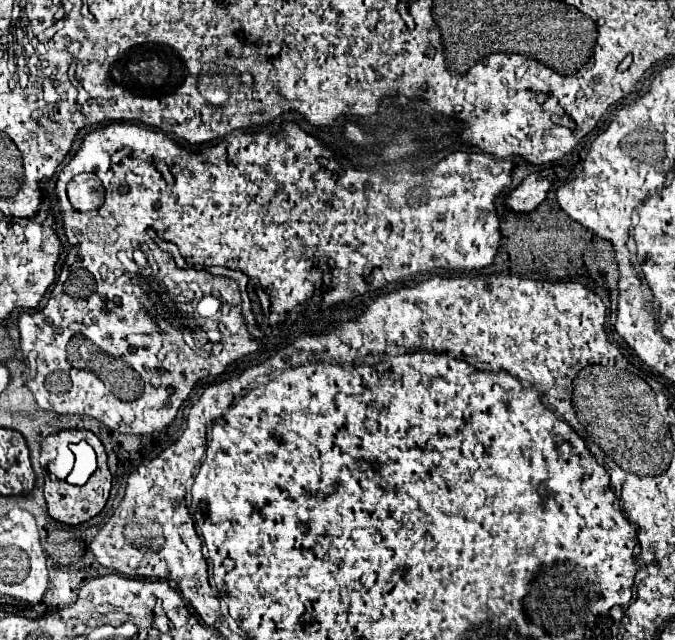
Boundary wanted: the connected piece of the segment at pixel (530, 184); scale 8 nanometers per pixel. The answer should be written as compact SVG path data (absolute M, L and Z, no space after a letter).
M531 174L517 188L513 188L507 194L505 206L511 212L531 212L531 210L535 210L545 200L549 186L551 184L547 180Z

